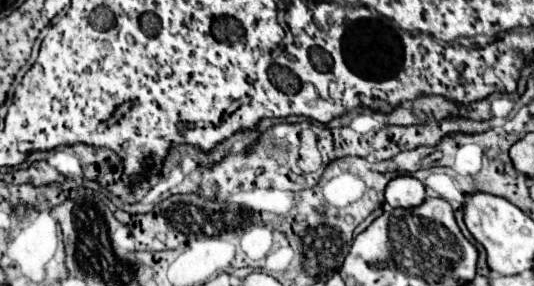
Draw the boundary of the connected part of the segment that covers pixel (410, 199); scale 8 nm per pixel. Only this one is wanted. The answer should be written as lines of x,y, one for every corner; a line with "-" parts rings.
400,175
386,187
386,203
390,207
418,207
420,203
424,203
424,199
424,185
410,175

